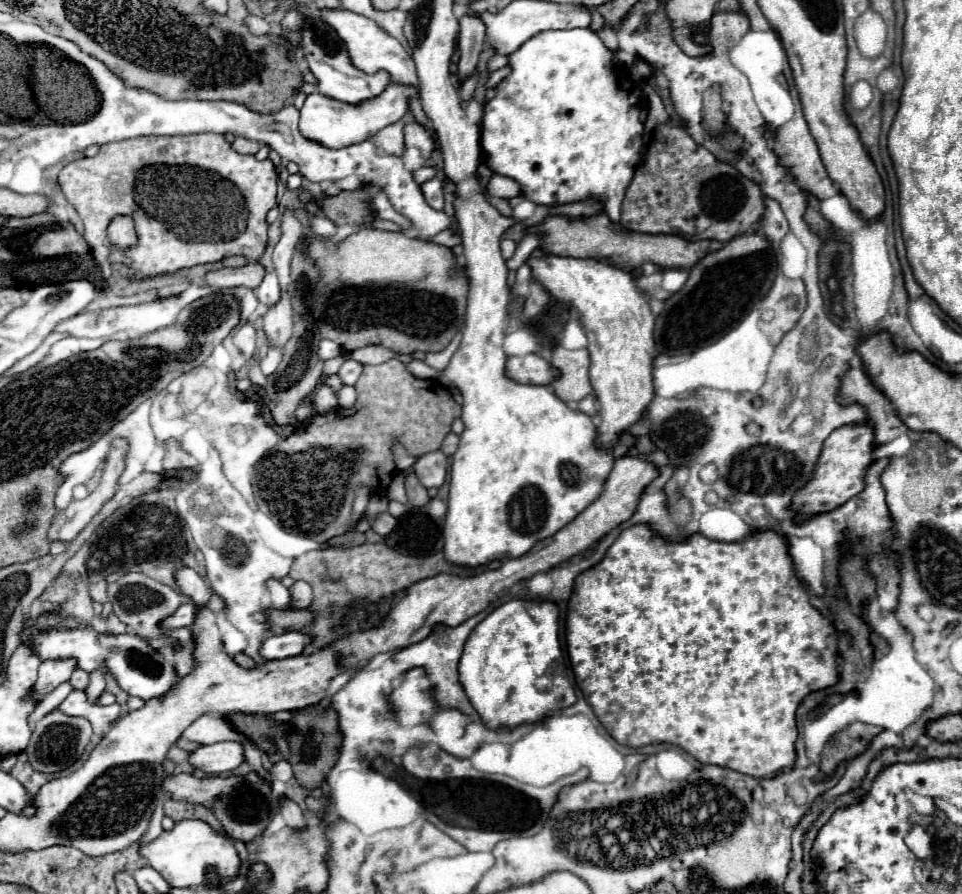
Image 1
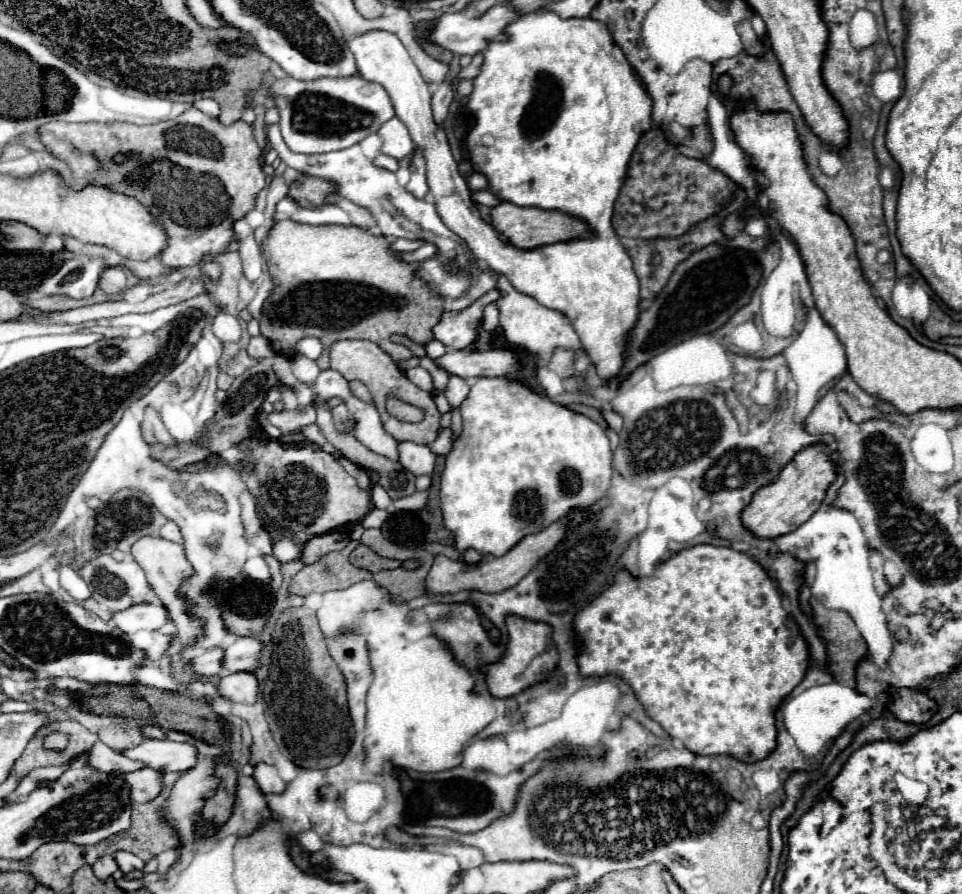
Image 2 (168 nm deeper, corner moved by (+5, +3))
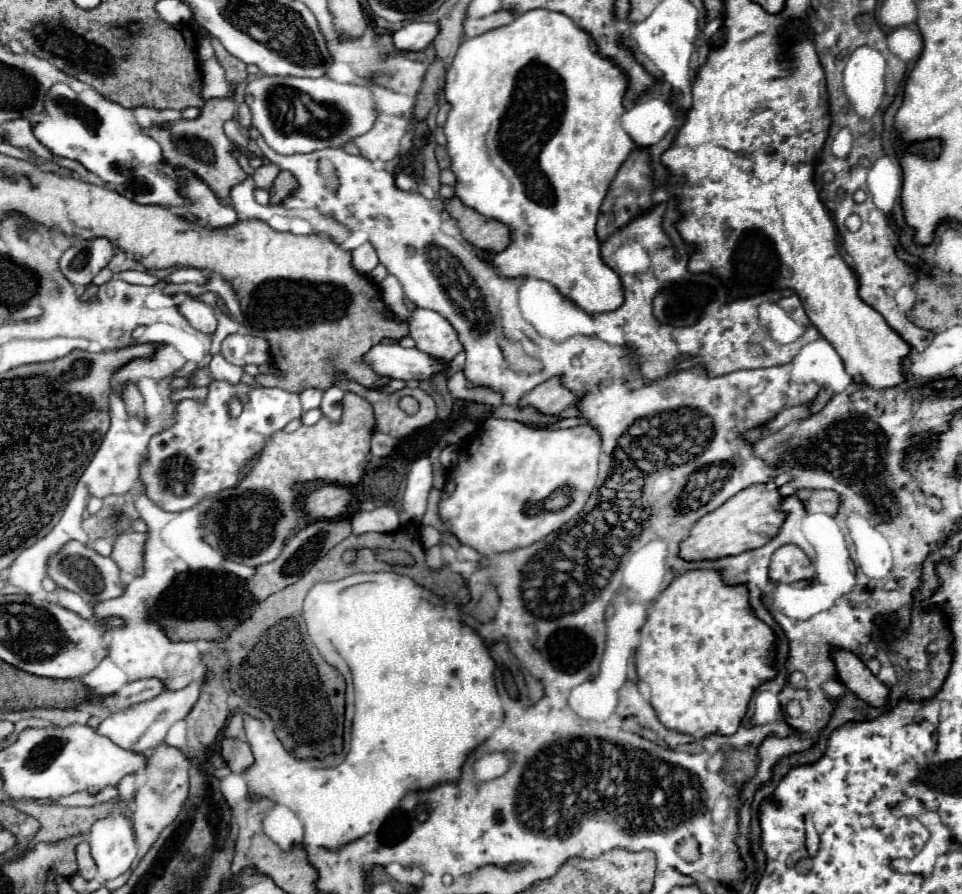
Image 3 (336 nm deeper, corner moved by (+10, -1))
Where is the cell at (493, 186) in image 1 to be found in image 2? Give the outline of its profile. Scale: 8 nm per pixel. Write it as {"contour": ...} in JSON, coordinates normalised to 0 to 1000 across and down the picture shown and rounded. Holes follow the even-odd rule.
{"contour":[[[497,192],[489,195],[489,197],[484,199],[484,206],[486,206],[489,213],[505,213],[505,210],[507,210],[507,201],[505,201],[501,195],[497,195]]]}

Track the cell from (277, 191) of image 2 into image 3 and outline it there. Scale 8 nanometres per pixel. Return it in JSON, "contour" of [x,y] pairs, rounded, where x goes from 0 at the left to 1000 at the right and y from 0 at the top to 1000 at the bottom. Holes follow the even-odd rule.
{"contour":[[[278,183],[278,186],[271,186],[265,190],[263,195],[263,201],[267,206],[267,210],[271,213],[280,213],[280,208],[284,208],[284,199],[288,199],[292,190],[286,186],[286,183]]]}

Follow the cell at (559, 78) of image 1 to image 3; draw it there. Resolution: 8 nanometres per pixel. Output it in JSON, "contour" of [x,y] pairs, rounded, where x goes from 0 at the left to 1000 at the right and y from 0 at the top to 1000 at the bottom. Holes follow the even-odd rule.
{"contour":[[[550,11],[550,13],[558,13],[558,16],[542,16],[537,22],[533,22],[527,29],[508,34],[494,43],[485,43],[477,51],[475,63],[469,69],[469,76],[465,81],[465,92],[463,92],[463,110],[469,116],[463,136],[463,150],[465,150],[465,170],[469,174],[469,190],[475,197],[473,217],[475,221],[481,224],[483,230],[500,237],[506,244],[517,244],[531,255],[533,273],[527,280],[517,282],[510,291],[504,291],[504,295],[515,295],[510,300],[517,304],[517,309],[529,313],[546,311],[546,309],[560,311],[575,318],[581,324],[581,329],[591,333],[598,342],[602,342],[610,351],[637,349],[646,345],[646,338],[650,338],[650,322],[646,320],[643,306],[637,300],[633,300],[625,289],[625,271],[621,266],[619,255],[621,255],[621,239],[625,226],[629,224],[629,217],[633,213],[633,204],[639,199],[643,186],[660,166],[656,152],[646,143],[646,130],[650,125],[648,110],[654,98],[654,87],[650,87],[650,83],[646,83],[646,78],[641,78],[641,74],[637,74],[633,65],[625,65],[625,60],[621,60],[621,54],[616,51],[616,43],[612,43],[612,38],[608,38],[608,34],[604,34],[604,29],[600,29],[591,18],[583,13],[564,16],[571,11]]]}

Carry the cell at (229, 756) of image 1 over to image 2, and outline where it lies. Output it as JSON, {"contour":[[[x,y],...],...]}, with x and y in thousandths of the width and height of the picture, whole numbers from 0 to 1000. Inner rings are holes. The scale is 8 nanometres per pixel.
{"contour":[[[150,828],[141,837],[127,839],[125,843],[148,852],[152,859],[168,864],[189,864],[204,852],[202,834],[177,828]]]}

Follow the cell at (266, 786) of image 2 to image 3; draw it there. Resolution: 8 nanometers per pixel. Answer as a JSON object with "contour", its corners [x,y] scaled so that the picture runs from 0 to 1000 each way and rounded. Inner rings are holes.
{"contour":[[[232,826],[230,841],[232,841],[232,848],[238,852],[238,859],[240,859],[242,866],[253,866],[265,852],[259,832],[257,830],[251,830],[251,828]]]}

